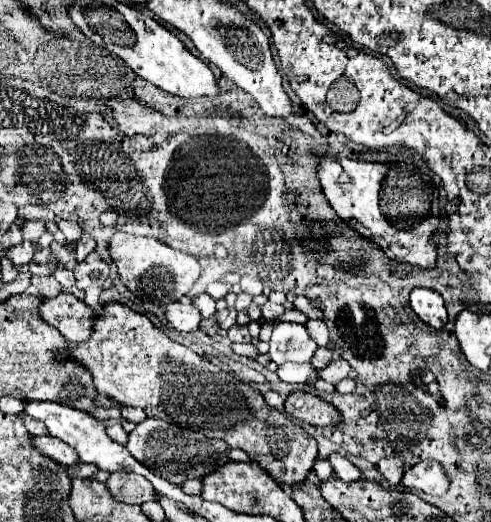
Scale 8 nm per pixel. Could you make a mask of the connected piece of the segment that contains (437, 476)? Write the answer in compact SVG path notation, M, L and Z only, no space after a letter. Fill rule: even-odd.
M421 461L405 471L401 485L413 491L423 491L429 495L443 495L449 489L447 475L443 473L441 465L435 461Z

